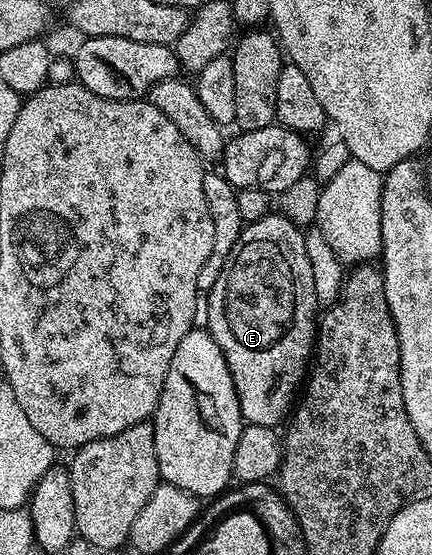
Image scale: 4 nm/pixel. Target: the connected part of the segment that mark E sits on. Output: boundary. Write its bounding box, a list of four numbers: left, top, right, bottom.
[204,214,318,429]

